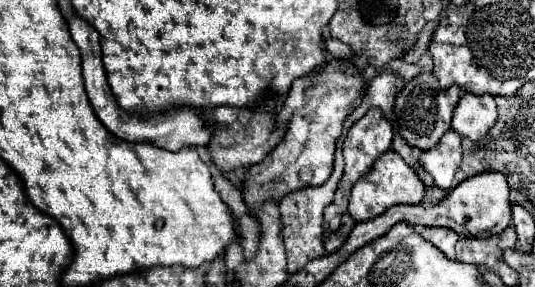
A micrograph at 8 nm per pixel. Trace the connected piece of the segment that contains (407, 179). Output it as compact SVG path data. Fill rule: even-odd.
M388 149L384 155L380 155L376 159L376 163L372 165L372 169L362 177L362 185L360 181L352 187L352 195L350 195L350 205L348 205L348 213L354 217L356 223L360 221L370 221L372 217L378 217L380 213L384 213L388 207L392 205L400 205L400 203L408 203L408 205L418 205L424 197L424 183L420 181L420 177L414 173L412 167L408 167L404 163L404 159Z

